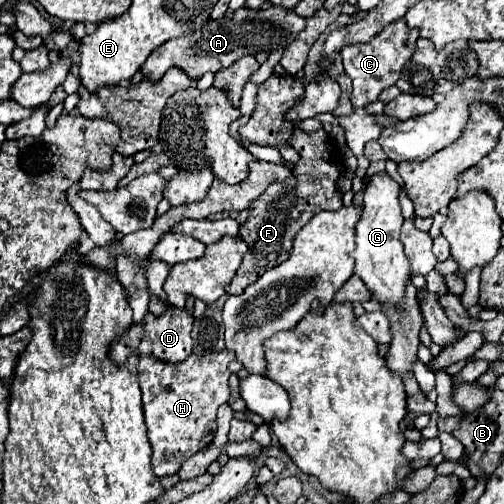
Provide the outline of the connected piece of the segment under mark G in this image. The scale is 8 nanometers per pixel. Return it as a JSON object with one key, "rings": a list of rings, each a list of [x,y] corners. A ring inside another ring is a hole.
{"rings":[[[376,175],[370,179],[370,183],[364,189],[362,217],[356,223],[356,249],[352,251],[354,261],[356,261],[354,273],[360,275],[360,279],[366,283],[366,287],[374,293],[374,299],[378,299],[386,311],[402,311],[400,303],[404,299],[404,287],[410,279],[410,265],[408,265],[408,259],[402,251],[402,241],[400,241],[400,229],[402,229],[404,217],[400,211],[398,193],[400,193],[400,185],[396,181],[392,181],[388,175]]]}

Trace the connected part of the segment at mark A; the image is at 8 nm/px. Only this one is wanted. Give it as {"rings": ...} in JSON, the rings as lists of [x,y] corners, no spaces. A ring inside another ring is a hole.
{"rings":[[[268,7],[260,11],[250,9],[238,9],[230,17],[222,17],[216,21],[206,21],[200,31],[192,31],[186,35],[180,35],[176,39],[170,39],[162,43],[158,49],[150,53],[150,59],[142,65],[142,75],[148,81],[158,81],[170,67],[182,67],[182,71],[192,79],[198,81],[204,73],[220,71],[224,67],[230,67],[236,59],[244,55],[256,55],[260,51],[276,51],[290,45],[296,35],[304,27],[304,17],[296,15],[294,11],[282,11],[282,7]]]}

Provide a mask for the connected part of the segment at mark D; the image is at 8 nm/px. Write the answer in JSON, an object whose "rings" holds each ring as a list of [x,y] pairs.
{"rings":[[[188,297],[184,309],[170,307],[160,317],[148,313],[142,323],[132,323],[130,329],[120,337],[116,337],[114,343],[110,345],[110,359],[114,359],[114,363],[124,363],[132,353],[136,353],[136,355],[154,355],[156,359],[164,359],[164,361],[184,361],[193,349],[190,331],[194,323],[192,314],[194,300]]]}

